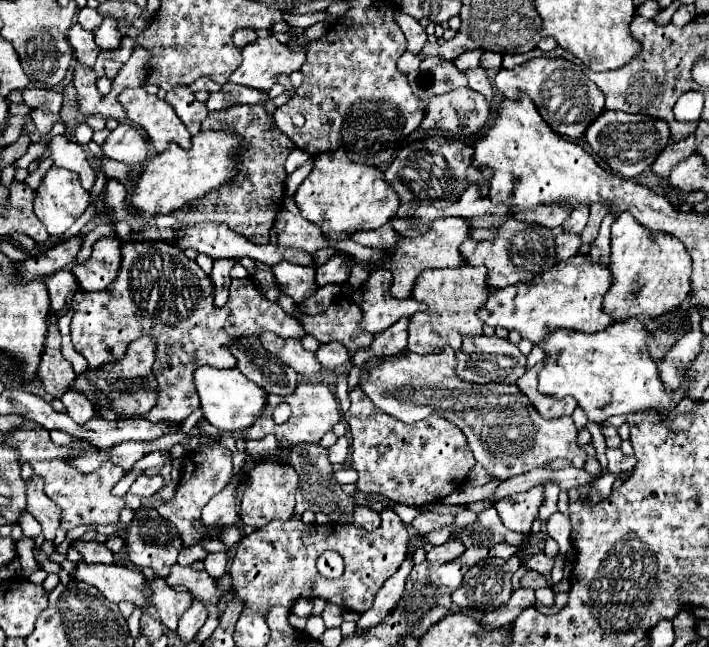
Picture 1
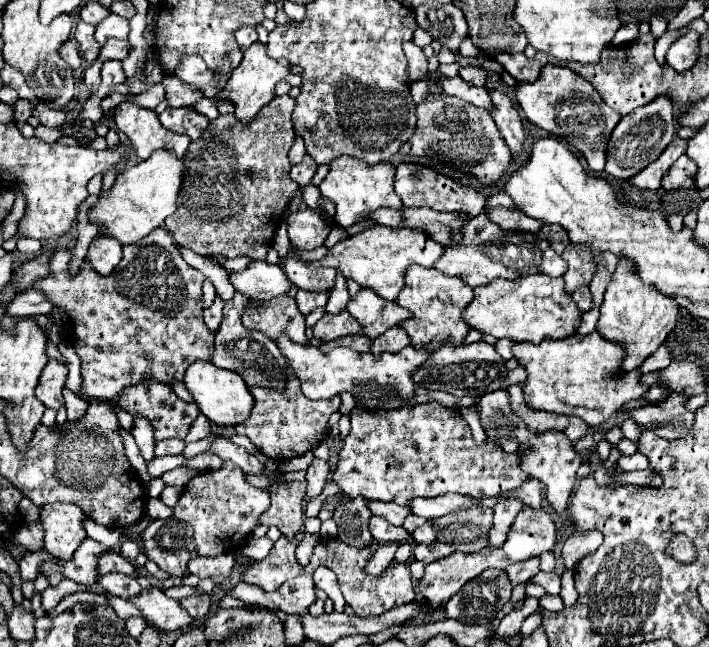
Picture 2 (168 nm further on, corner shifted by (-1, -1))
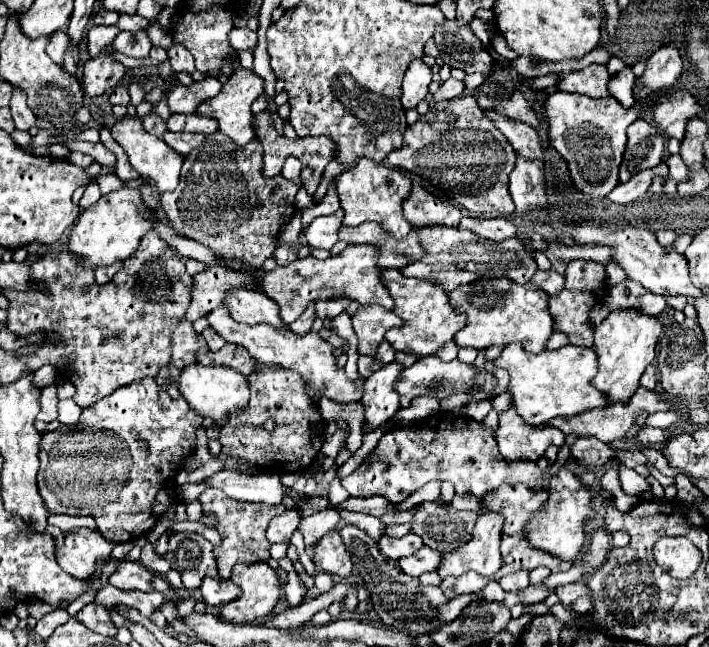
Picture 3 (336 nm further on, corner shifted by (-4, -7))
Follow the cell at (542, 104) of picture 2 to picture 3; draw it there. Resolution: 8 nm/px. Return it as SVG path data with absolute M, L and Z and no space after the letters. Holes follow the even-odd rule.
M552 92L544 102L546 130L550 144L568 162L570 176L578 190L592 198L604 198L618 184L618 166L626 146L626 128L640 118L644 110L650 110L650 102L656 94L634 98L634 106L624 108L616 98L588 98L586 94Z

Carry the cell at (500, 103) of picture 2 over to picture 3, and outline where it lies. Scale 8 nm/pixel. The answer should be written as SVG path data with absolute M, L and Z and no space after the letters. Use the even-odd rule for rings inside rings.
M516 156L516 166L510 174L510 194L516 210L546 204L544 198L544 164L540 160L528 160Z

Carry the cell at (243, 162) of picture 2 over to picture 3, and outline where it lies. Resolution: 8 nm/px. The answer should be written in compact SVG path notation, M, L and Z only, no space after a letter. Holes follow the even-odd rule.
M216 130L210 136L206 136L202 146L198 146L196 150L192 150L192 154L188 154L176 190L164 192L160 198L160 206L164 208L166 218L170 226L176 230L176 234L208 246L216 258L222 258L224 262L232 262L232 266L236 266L236 262L242 260L244 266L262 268L262 264L268 258L272 258L278 246L278 234L282 226L290 222L292 216L296 214L296 206L294 206L296 192L298 186L286 180L282 174L278 174L276 178L264 178L262 144L258 138L248 142L248 146L236 146L232 138Z

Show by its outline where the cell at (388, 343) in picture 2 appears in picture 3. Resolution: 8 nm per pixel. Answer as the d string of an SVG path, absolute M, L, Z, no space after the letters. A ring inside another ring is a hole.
M390 362L376 370L364 384L362 404L366 408L366 420L372 428L382 426L400 410L400 394L396 394L396 380L404 366L400 362Z

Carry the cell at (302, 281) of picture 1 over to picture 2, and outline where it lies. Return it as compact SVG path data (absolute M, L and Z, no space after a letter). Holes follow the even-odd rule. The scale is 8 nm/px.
M253 260L245 270L237 274L229 274L229 282L243 296L261 302L287 294L291 288L291 282L277 264L267 264L259 260Z

